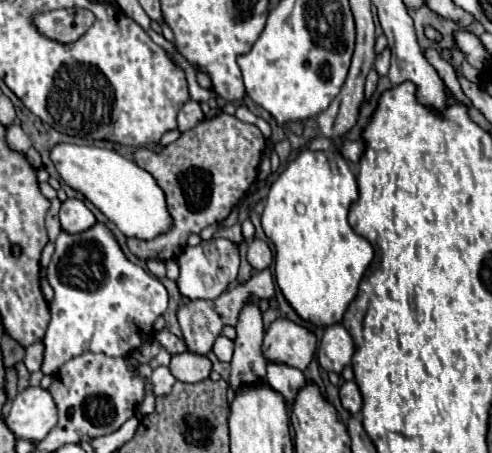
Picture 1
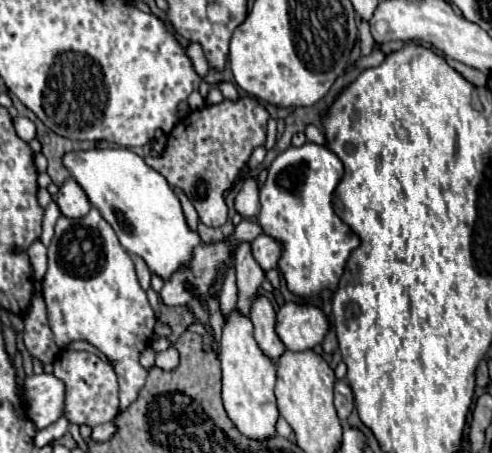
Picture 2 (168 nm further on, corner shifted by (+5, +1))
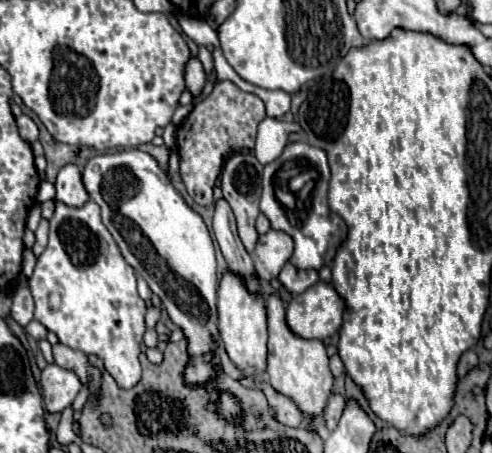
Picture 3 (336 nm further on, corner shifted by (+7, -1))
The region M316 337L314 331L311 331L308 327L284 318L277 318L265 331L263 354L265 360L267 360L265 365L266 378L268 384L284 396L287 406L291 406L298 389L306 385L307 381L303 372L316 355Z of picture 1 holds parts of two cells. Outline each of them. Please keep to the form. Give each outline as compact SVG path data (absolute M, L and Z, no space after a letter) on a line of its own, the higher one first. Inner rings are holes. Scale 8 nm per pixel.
M277 318L265 331L263 354L265 360L283 362L303 371L317 352L317 338L314 331L290 321Z
M270 359L265 365L265 374L268 384L284 396L287 406L291 406L298 389L304 387L307 382L300 369L284 365L283 362L273 362Z

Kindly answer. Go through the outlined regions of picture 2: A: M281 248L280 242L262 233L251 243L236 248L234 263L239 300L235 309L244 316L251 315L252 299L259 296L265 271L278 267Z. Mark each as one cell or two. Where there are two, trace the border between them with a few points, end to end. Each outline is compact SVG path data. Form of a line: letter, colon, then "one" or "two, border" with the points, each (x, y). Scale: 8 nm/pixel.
A: two, border (250, 243), (251, 255), (264, 271)

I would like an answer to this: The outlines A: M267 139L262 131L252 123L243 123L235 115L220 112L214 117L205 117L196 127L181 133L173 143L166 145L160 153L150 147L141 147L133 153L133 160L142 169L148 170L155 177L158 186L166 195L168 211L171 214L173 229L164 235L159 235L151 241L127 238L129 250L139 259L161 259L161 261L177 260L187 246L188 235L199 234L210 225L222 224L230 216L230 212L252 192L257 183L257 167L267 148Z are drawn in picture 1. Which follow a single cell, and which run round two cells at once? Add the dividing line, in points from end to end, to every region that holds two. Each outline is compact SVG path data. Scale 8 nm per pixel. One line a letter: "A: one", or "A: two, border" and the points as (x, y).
A: one

